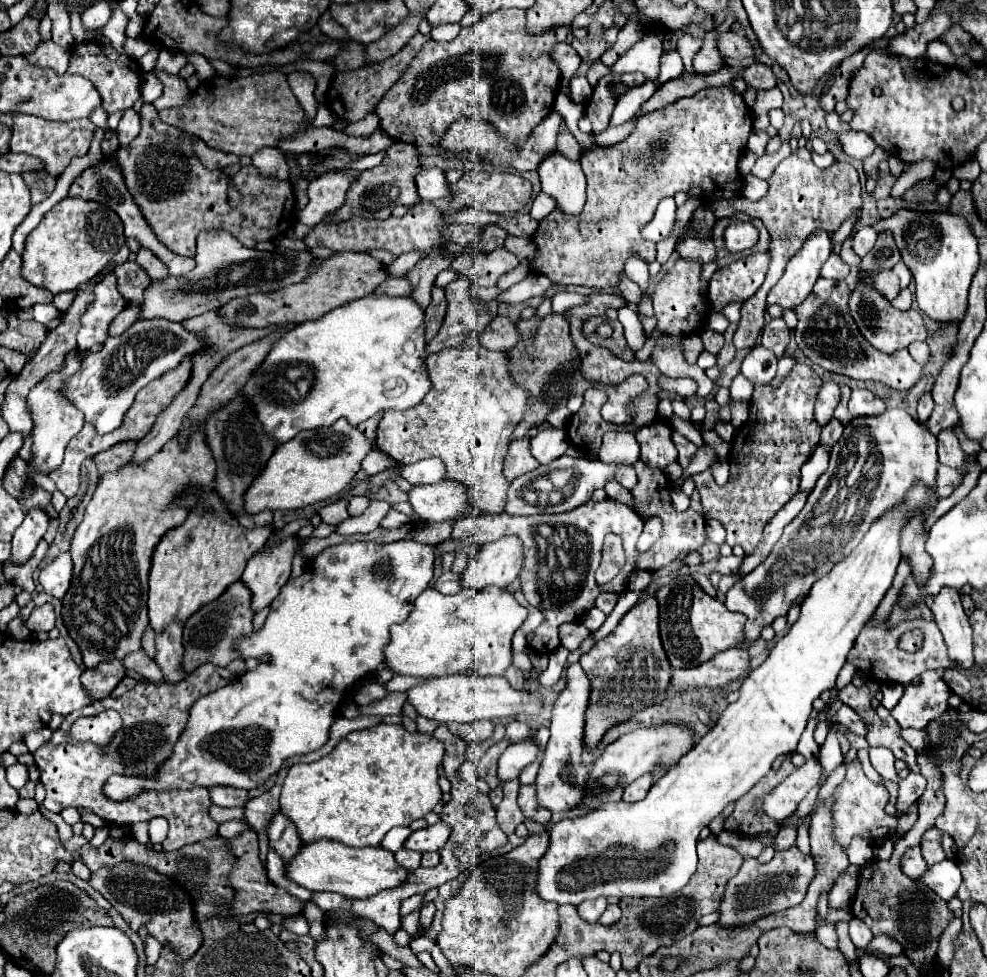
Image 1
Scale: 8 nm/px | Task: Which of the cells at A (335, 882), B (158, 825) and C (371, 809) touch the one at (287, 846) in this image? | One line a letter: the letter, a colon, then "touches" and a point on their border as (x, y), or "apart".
A: touches (295, 853)
B: apart
C: touches (294, 824)

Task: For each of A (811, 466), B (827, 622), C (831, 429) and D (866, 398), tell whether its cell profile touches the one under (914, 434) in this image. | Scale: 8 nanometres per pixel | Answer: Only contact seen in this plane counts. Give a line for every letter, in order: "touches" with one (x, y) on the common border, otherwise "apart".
A: touches (823, 473)
B: touches (899, 502)
C: touches (839, 437)
D: touches (871, 414)

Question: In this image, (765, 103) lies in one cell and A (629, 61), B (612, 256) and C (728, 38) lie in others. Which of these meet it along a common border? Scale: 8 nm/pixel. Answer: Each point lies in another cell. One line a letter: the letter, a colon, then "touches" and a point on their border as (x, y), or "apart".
A: apart
B: touches (753, 117)
C: apart

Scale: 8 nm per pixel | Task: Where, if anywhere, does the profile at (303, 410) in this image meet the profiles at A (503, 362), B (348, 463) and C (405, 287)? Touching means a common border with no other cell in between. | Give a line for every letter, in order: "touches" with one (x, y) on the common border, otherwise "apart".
A: touches (424, 396)
B: touches (319, 427)
C: touches (392, 295)

